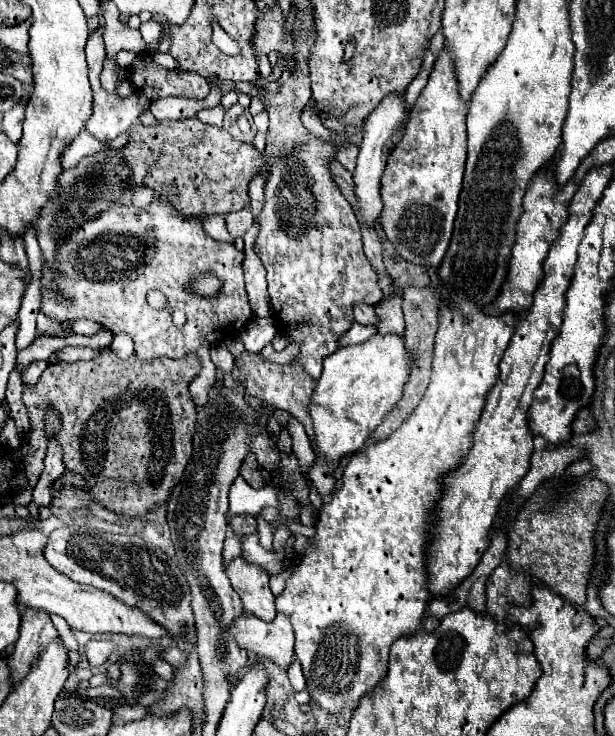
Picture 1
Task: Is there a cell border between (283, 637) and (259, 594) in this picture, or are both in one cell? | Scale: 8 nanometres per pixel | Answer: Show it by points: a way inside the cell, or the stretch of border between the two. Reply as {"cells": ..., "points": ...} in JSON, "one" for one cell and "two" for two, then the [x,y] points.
{"cells":"two","points":[[245,613],[253,614],[254,616],[257,616],[258,618],[265,620],[266,622],[272,622],[272,620],[276,618],[277,613]]}

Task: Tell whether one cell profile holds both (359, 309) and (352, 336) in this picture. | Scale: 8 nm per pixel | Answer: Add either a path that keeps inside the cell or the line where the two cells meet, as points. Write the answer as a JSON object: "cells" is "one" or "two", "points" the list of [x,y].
{"cells":"two","points":[[355,321],[357,323],[360,323],[361,325],[366,325],[370,328],[375,328]]}

